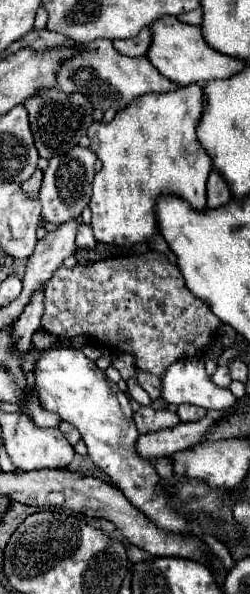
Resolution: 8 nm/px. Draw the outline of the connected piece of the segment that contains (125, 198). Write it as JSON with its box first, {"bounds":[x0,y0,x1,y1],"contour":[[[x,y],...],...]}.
{"bounds":[88,83,212,247],"contour":[[[192,83],[176,93],[148,95],[144,101],[136,101],[128,111],[120,111],[108,125],[92,123],[88,127],[90,147],[96,157],[102,161],[102,171],[94,177],[94,191],[90,199],[92,209],[92,231],[96,241],[110,243],[116,247],[134,247],[150,241],[158,233],[156,221],[156,203],[164,195],[176,195],[192,205],[196,211],[206,209],[206,181],[212,171],[210,157],[202,151],[196,125],[202,117],[202,87]]]}

